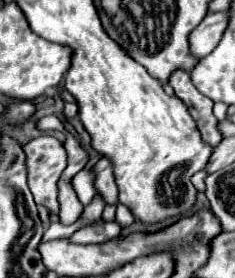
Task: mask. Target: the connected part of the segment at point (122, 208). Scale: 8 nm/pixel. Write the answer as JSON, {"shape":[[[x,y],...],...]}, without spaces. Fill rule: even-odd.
{"shape":[[[118,203],[118,205],[116,205],[116,221],[120,221],[122,227],[124,227],[124,225],[130,225],[130,223],[134,221],[132,209],[126,207],[126,205],[122,205],[122,203]]]}

